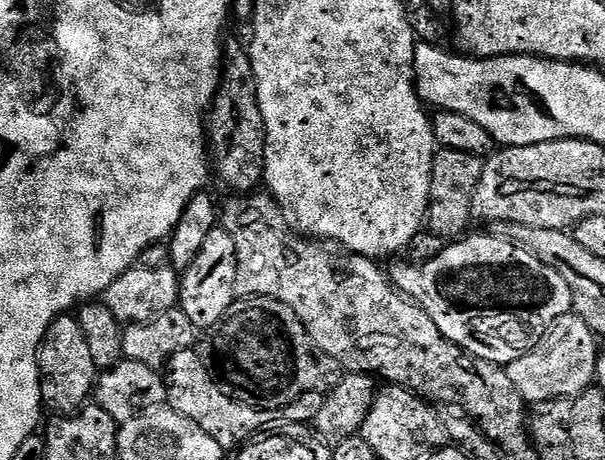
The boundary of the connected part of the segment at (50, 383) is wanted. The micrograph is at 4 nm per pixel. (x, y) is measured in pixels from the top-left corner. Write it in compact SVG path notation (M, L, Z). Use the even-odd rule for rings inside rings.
M72 314L60 316L52 323L40 345L40 398L43 407L53 408L56 414L79 412L89 403L97 383L98 369L79 319Z

